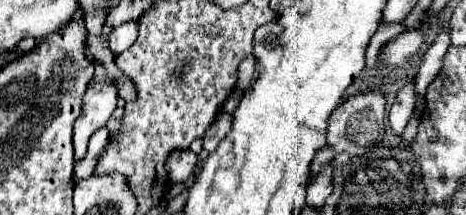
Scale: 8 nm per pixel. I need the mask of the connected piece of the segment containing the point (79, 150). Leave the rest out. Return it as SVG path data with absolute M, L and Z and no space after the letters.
M97 82L87 88L83 96L81 116L77 118L73 128L75 162L85 158L89 136L111 118L115 108L117 108L117 88L111 82Z

